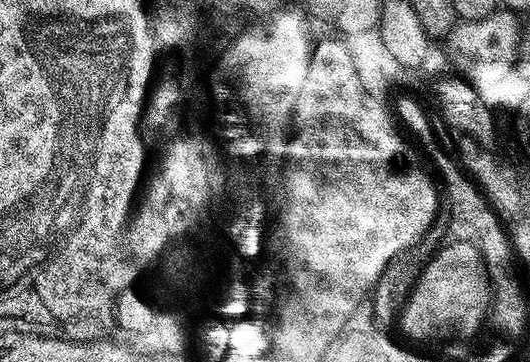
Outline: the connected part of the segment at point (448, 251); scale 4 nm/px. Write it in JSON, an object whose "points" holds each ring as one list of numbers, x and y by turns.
{"points":[[450,240,436,250,422,270,400,311,399,326,417,341,428,337,469,339,484,321,486,324,490,309,491,286,481,253,471,243]]}

